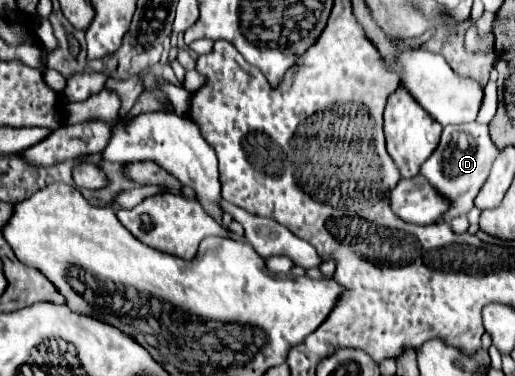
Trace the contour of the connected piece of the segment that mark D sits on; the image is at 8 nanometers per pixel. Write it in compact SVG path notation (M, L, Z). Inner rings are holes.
M469 122L469 124L457 124L457 126L443 128L439 146L419 170L419 174L425 176L425 180L429 180L433 188L437 188L437 192L445 192L445 196L453 200L453 208L449 208L449 212L445 212L445 216L441 218L443 222L451 222L453 218L467 214L473 208L473 200L477 192L481 190L485 178L489 176L491 164L497 158L497 154L499 150L491 142L485 124Z

